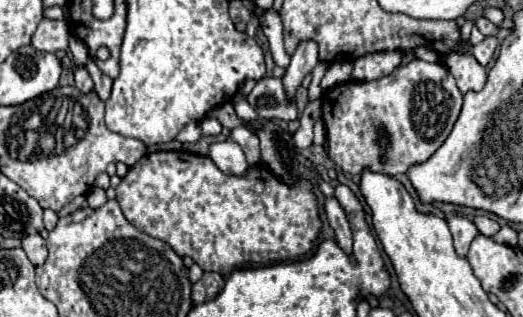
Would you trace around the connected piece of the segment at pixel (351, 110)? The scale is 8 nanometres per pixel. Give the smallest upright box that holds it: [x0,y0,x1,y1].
[322,59,462,175]

